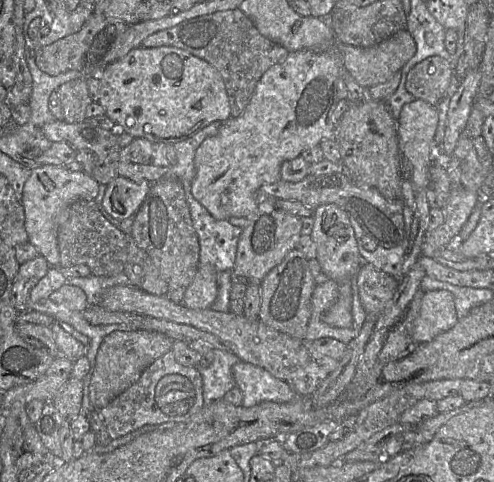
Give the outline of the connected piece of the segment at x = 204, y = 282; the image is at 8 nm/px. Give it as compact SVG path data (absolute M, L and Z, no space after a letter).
M199 265L192 283L185 291L183 304L195 310L211 308L218 295L217 274L212 265Z

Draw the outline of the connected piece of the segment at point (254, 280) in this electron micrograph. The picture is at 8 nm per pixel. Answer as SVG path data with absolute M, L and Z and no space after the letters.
M280 198L260 199L257 211L249 217L239 238L233 277L244 277L249 284L261 284L264 277L279 265L288 252L296 248L301 237L301 218L279 210L275 201Z

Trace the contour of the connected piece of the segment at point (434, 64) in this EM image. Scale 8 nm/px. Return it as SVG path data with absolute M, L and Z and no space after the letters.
M432 56L409 71L405 88L415 99L437 106L452 83L452 73L451 61Z

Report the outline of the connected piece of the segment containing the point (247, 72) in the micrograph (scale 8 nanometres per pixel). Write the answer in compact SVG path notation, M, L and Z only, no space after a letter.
M239 9L214 12L186 20L147 37L142 46L176 47L208 62L221 74L231 108L231 118L239 117L248 105L262 75L289 54L283 46L262 36L252 21Z

